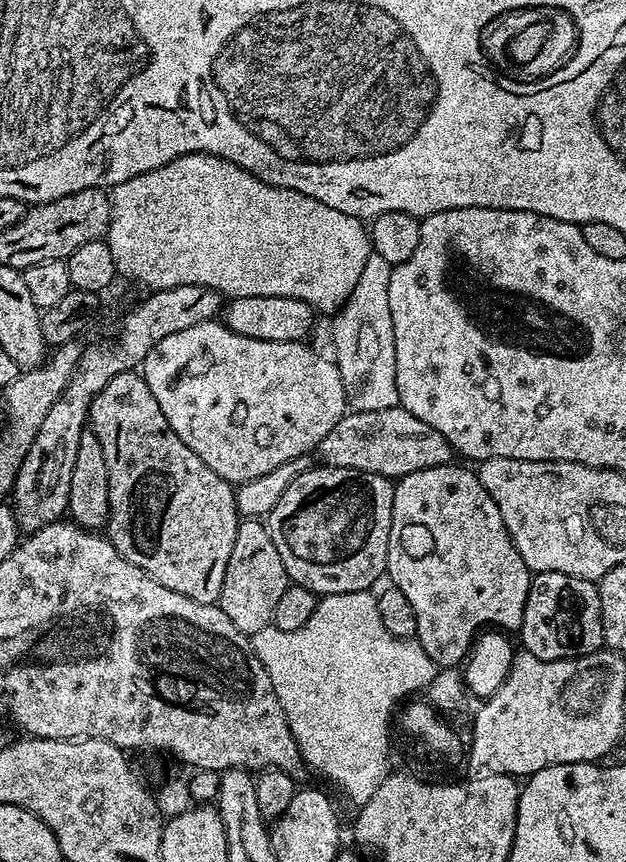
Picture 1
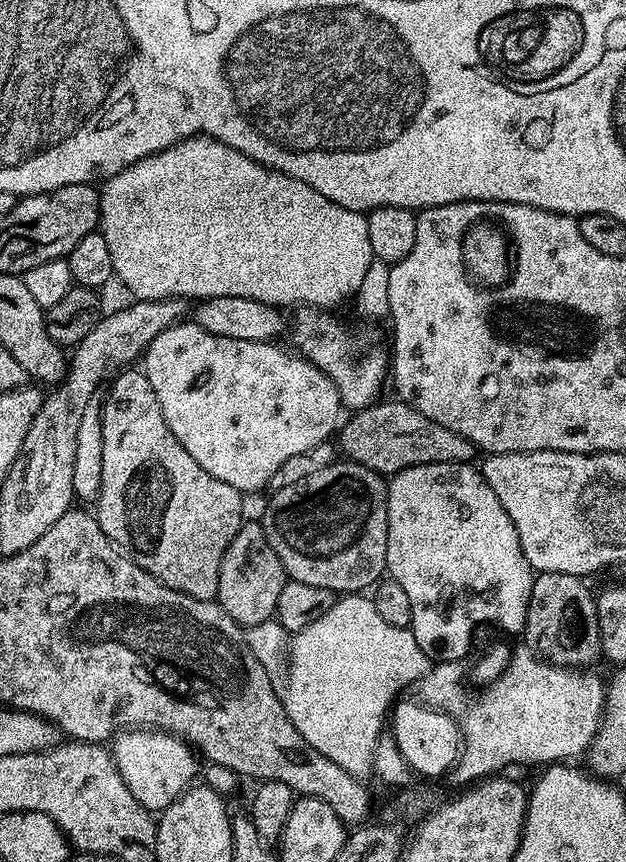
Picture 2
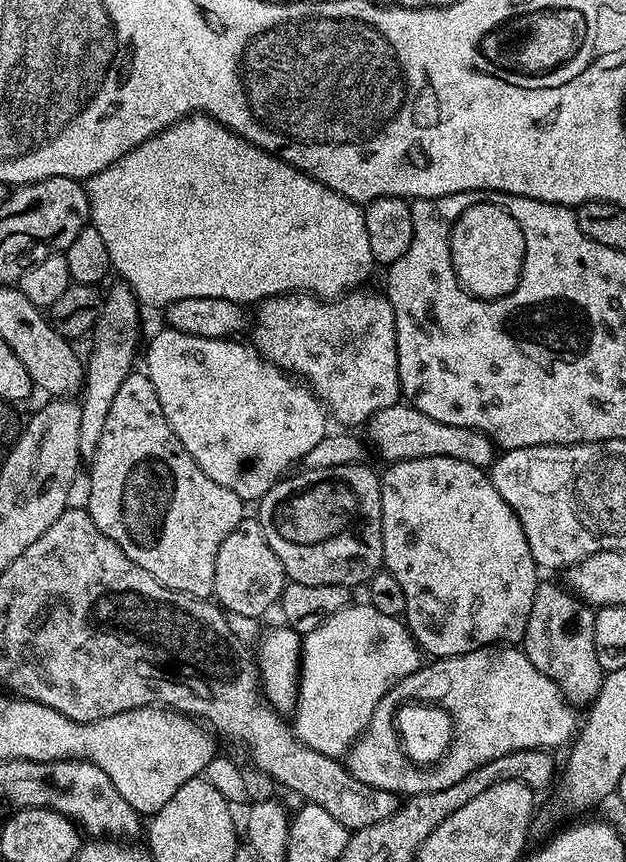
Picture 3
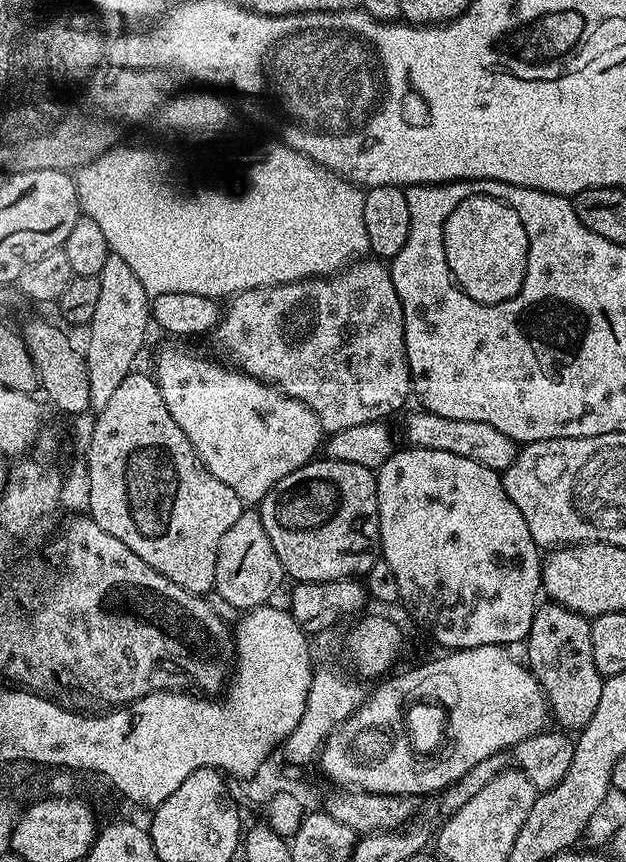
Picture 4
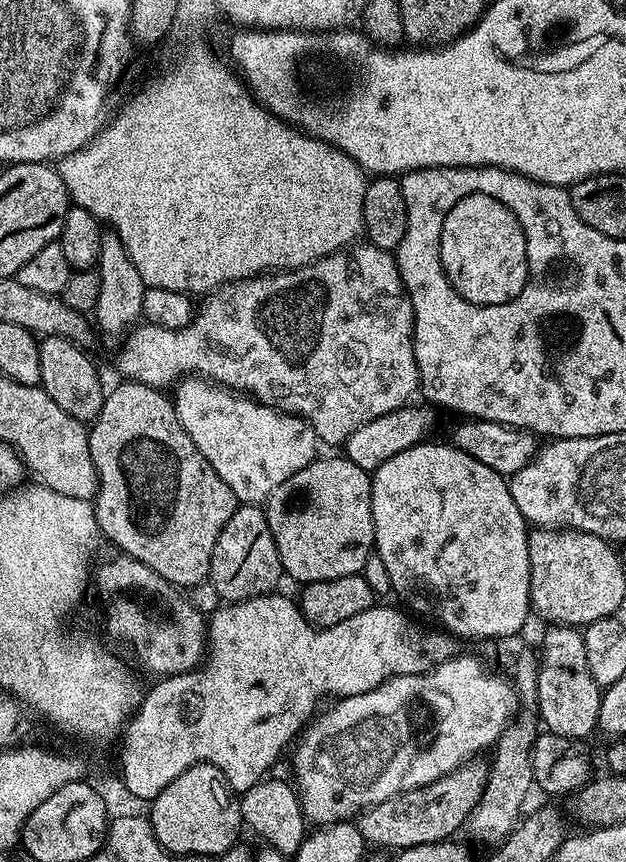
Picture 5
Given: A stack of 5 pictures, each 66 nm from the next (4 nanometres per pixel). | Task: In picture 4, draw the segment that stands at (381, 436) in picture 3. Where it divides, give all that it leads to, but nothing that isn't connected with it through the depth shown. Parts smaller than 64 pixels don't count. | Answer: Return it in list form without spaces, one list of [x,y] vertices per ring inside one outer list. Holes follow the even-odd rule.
[[[415,410],[404,420],[404,436],[409,445],[426,450],[446,450],[450,454],[458,454],[458,458],[470,458],[470,462],[478,462],[490,470],[503,473],[504,469],[514,462],[518,445],[515,440],[506,438],[502,430],[494,430],[494,426],[486,426],[486,422],[462,422],[462,418],[442,418],[433,412]]]

